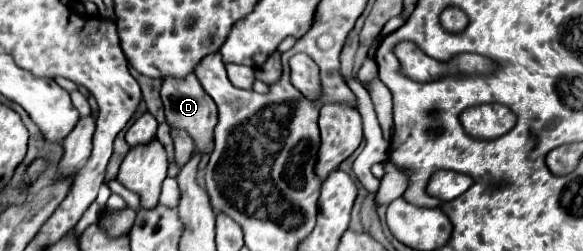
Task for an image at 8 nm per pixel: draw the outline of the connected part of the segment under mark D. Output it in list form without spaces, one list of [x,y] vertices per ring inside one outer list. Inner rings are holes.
[[[194,72],[188,74],[188,76],[184,76],[184,78],[180,78],[180,80],[174,80],[174,78],[164,80],[160,94],[162,94],[162,102],[164,102],[164,112],[166,112],[168,124],[176,126],[176,128],[184,128],[192,136],[192,140],[194,140],[194,152],[202,154],[200,168],[204,168],[208,164],[208,156],[212,152],[214,126],[218,122],[218,112],[216,112],[214,100],[204,92],[204,88],[198,82],[198,78],[196,78]]]

